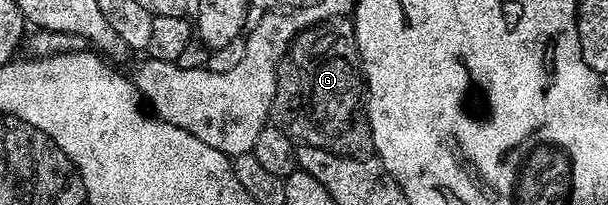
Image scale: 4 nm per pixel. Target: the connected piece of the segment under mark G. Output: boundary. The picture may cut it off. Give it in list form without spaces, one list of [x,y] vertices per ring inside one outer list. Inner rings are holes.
[[[350,19],[325,20],[306,32],[300,32],[279,63],[274,93],[270,123],[282,130],[296,145],[321,146],[321,150],[342,156],[365,156],[372,151],[363,66],[359,63],[359,48],[355,45],[355,25]]]

